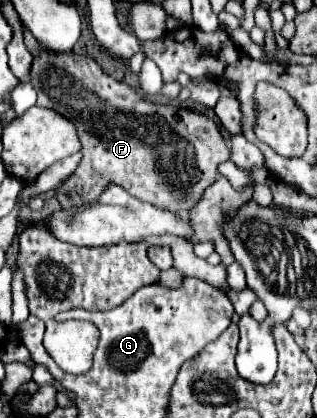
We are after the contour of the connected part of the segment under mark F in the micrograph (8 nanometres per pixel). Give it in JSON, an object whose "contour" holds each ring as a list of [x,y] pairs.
{"contour":[[[25,27],[23,37],[25,47],[33,55],[29,83],[37,91],[37,107],[55,109],[57,113],[63,113],[67,119],[71,119],[79,131],[83,147],[81,167],[77,167],[77,171],[61,187],[57,187],[57,199],[63,209],[95,203],[109,183],[121,185],[133,197],[179,215],[189,211],[201,199],[203,191],[215,181],[217,165],[229,159],[227,141],[213,117],[185,107],[177,109],[173,115],[173,107],[149,103],[131,85],[119,83],[113,77],[109,77],[93,57],[79,55],[75,51],[47,51],[43,49],[43,45],[39,45],[35,37],[31,37],[31,31],[27,31]]]}

